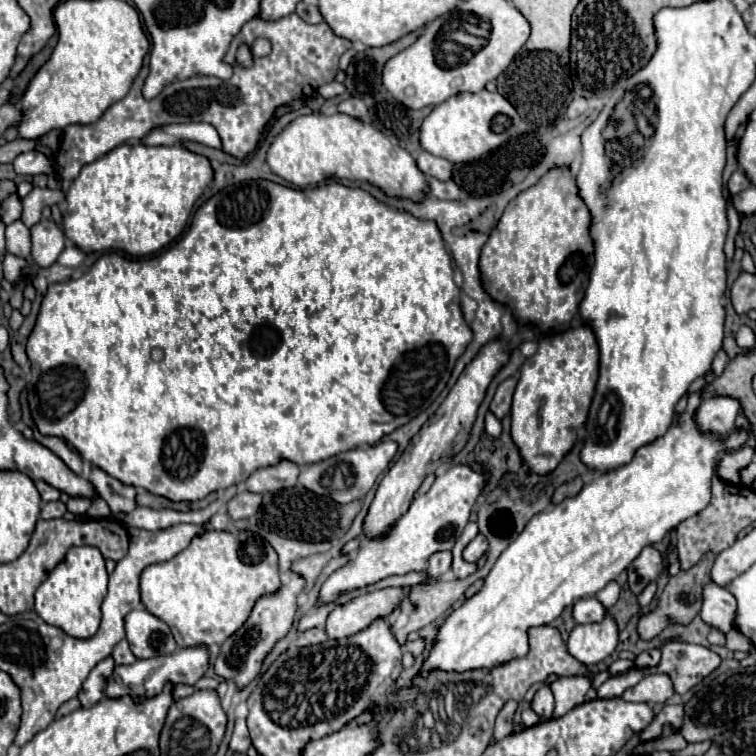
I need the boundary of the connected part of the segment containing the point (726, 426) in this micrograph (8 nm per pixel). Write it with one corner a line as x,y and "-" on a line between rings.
709,397
701,401
695,421
701,431
723,435
735,427
735,417
739,409
741,405
733,397

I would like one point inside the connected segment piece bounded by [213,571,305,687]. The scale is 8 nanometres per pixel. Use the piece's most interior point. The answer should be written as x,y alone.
241,655

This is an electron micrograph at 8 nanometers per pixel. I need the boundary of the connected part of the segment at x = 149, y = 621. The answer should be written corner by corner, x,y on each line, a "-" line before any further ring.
133,609
125,615
125,633
137,659
169,655
177,649
169,627
147,609

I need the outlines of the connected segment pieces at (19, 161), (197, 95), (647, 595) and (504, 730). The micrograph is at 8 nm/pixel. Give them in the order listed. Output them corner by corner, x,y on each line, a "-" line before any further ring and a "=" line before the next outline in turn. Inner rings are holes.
29,151
15,157
13,167
21,175
39,175
39,173
51,173
53,165
41,151
=
291,13
279,21
263,21
255,17
235,35
225,55
225,63
233,65
233,77
227,81
217,77
191,77
187,81
167,85
159,97
147,101
141,95
141,87
147,77
147,67
143,67
129,93
121,101
113,103
95,123
69,125
63,131
63,143
56,156
57,172
63,179
63,187
69,187
83,165
97,161
127,141
139,141
151,129
169,123
211,123
223,139
223,151
237,159
245,159
255,151
263,135
263,127
273,119
275,109
293,99
309,99
315,95
319,85
333,81
339,69
339,57
347,49
351,49
351,41
335,35
327,23
309,25
297,13
-
257,37
269,39
273,51
267,57
255,59
253,67
239,67
235,63
237,47
241,43
251,45
=
655,581
649,583
647,587
638,596
638,604
641,608
647,606
655,596
657,590
657,583
=
507,701
503,705
503,709
499,711
499,715
495,719
495,733
493,733
495,741
501,741
503,737
513,733
513,713
515,713
515,709
517,709
517,701

